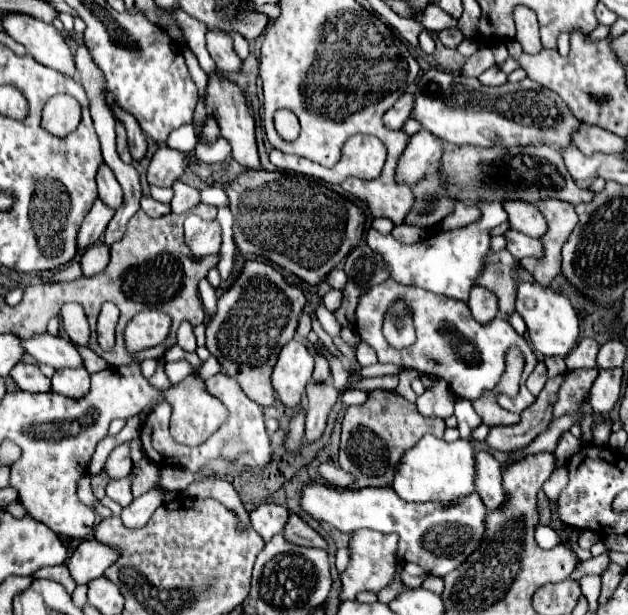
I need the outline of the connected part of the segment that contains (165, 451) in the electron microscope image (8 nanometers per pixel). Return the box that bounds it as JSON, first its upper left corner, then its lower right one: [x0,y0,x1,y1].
[146,372,274,476]

